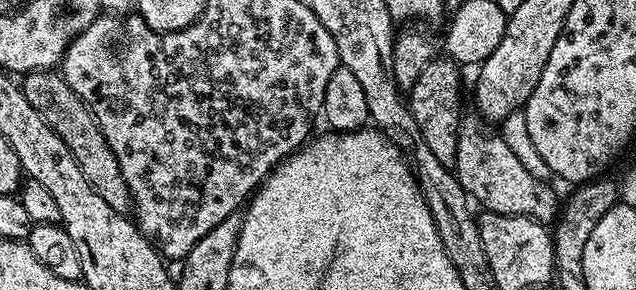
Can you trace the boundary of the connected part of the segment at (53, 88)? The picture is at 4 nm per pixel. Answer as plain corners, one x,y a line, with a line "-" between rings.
52,69
27,72
23,76
22,86
26,101
30,101
30,105
34,105
34,109
38,109
38,113
48,122
50,129
54,129
54,133
58,133
58,137
66,141
66,149
70,149
86,181
90,181
102,201
106,201
106,205
110,205
110,209
114,209
118,214
128,215
132,211
132,194
122,177
118,157
114,157
114,149
110,149
87,103
76,96
74,89
70,89
63,74

